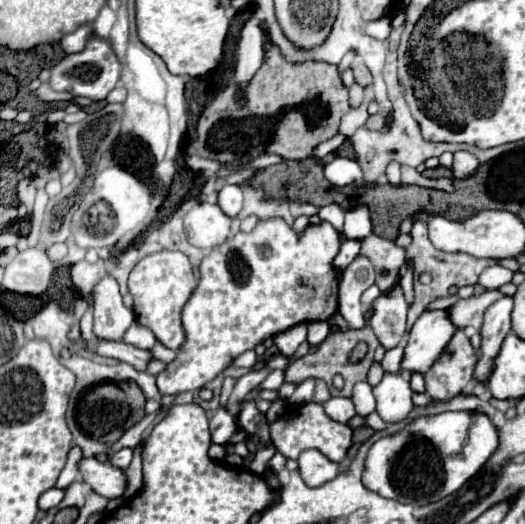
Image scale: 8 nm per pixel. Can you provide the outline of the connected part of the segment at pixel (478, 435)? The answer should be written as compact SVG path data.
M441 412L419 416L397 434L379 438L365 456L363 484L403 504L431 504L459 490L475 476L487 458L495 452L497 428L483 412Z

